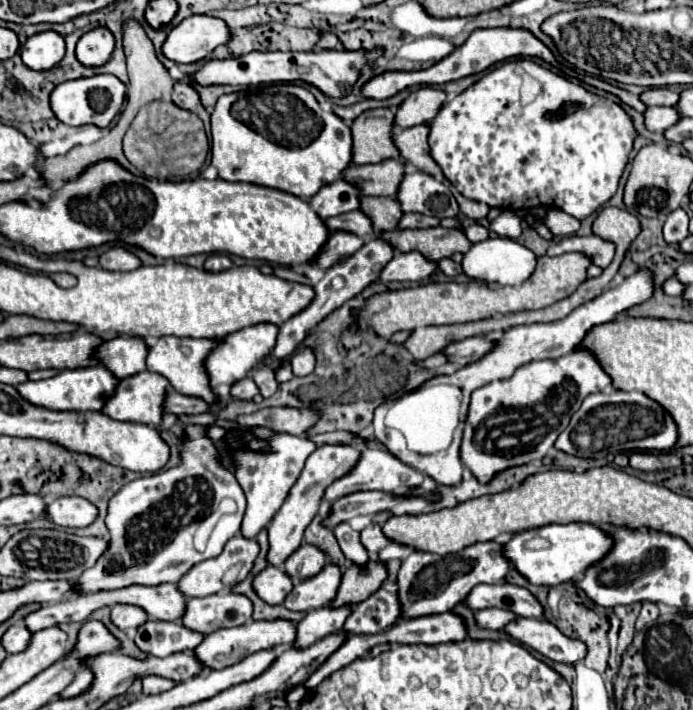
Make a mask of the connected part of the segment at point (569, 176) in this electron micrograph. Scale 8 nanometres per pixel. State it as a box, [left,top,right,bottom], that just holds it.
[429,58,633,220]

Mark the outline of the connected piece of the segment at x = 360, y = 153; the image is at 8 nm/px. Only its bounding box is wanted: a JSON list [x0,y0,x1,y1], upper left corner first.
[351,108,399,164]

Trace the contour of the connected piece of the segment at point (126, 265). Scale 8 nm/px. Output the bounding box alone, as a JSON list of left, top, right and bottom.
[99,246,141,272]

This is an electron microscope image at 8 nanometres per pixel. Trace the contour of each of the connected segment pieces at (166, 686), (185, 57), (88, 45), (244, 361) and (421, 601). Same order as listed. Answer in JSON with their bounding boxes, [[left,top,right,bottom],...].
[[142,676,179,694],[161,16,231,64],[77,28,113,66],[205,324,279,388],[397,542,511,618]]

